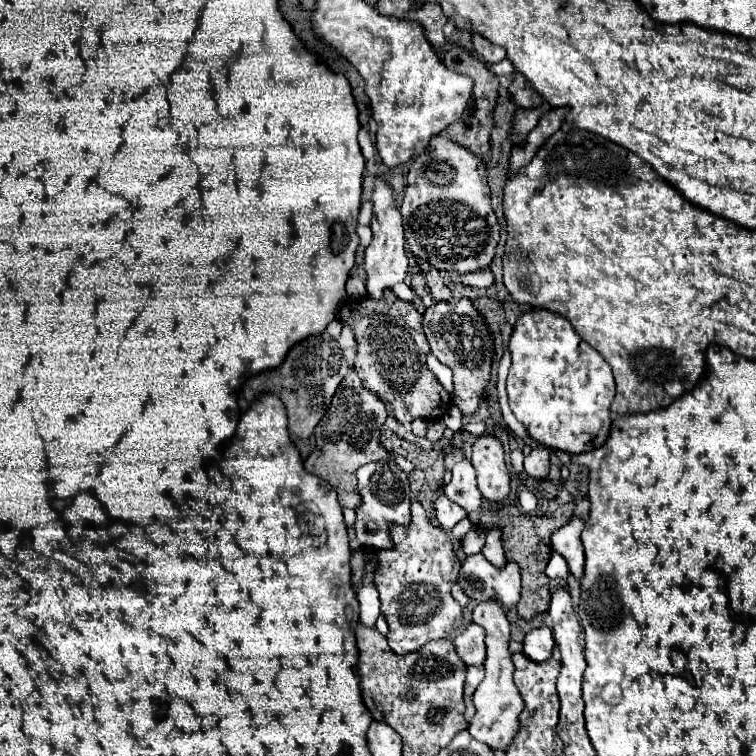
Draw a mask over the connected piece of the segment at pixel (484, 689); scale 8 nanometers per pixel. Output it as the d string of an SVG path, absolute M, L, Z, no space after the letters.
M485 600L473 608L473 622L485 628L487 638L487 660L485 660L485 678L473 694L473 702L477 708L475 718L469 722L469 734L475 740L489 744L491 748L507 748L511 744L515 732L519 730L519 712L523 710L521 694L513 684L513 662L511 652L507 650L509 644L509 620L505 616L503 604L497 600Z

